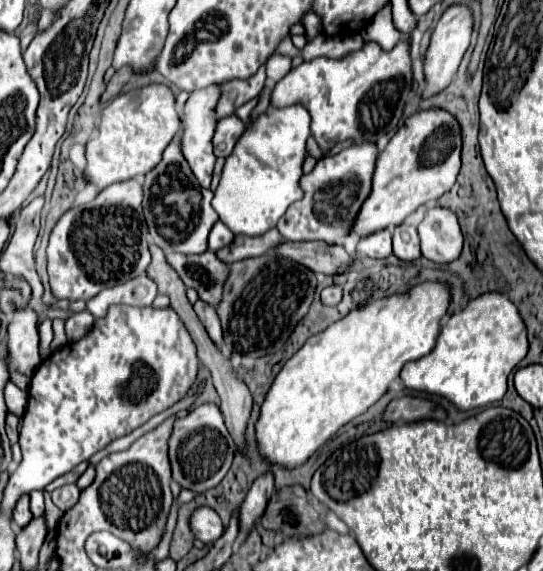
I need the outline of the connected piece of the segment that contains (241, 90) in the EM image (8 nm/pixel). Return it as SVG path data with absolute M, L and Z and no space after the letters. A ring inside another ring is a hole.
M260 66L256 74L250 76L250 80L230 80L222 86L222 98L218 102L218 118L234 114L236 108L240 108L244 102L256 98L266 80L266 66Z

